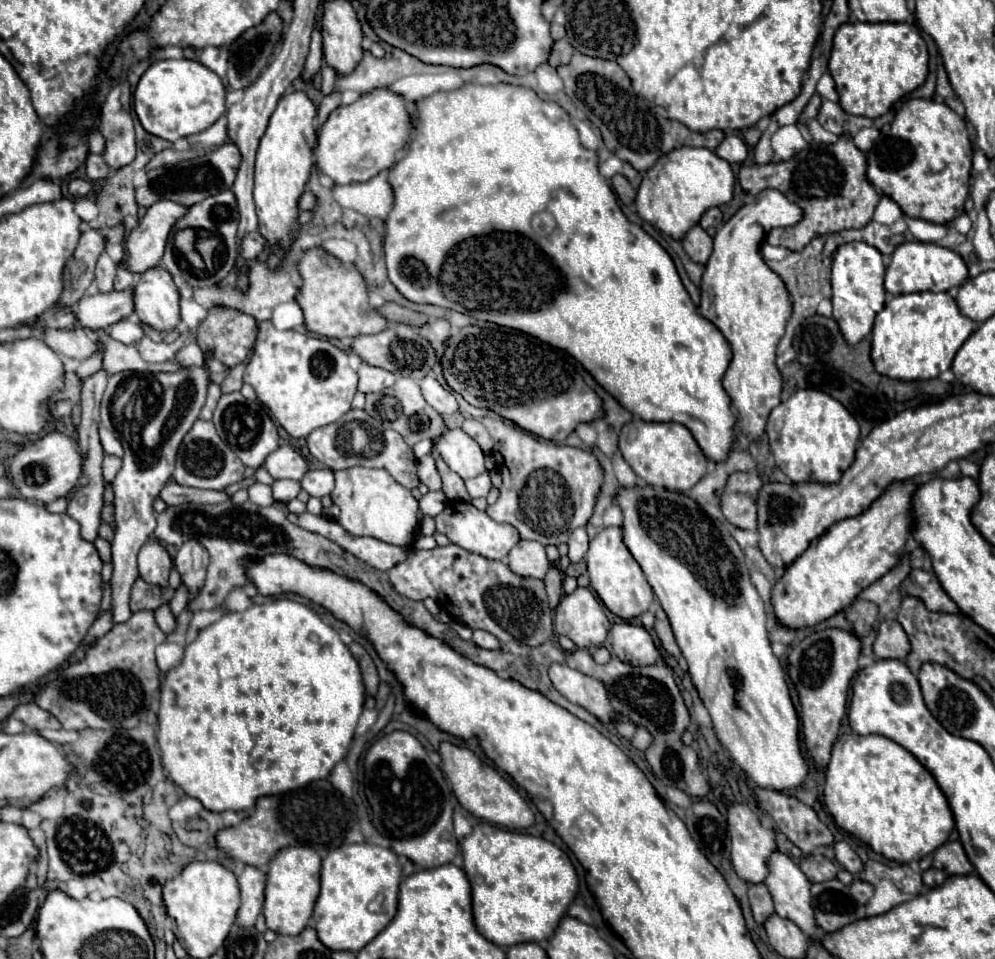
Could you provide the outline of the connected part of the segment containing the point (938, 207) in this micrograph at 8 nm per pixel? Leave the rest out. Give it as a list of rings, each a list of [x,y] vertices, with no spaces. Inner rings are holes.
[[[909,99],[895,115],[891,129],[891,137],[877,139],[875,147],[867,153],[867,177],[869,181],[881,189],[887,197],[891,197],[905,215],[925,219],[931,223],[951,223],[959,213],[965,211],[965,199],[969,197],[971,185],[971,155],[973,147],[967,135],[965,121],[949,109],[945,103],[935,99]]]

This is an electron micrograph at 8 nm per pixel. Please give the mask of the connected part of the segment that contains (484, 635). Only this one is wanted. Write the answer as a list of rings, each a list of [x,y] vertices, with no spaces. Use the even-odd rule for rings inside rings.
[[[481,629],[473,631],[472,641],[475,645],[483,647],[483,649],[501,649],[501,643],[491,633]]]

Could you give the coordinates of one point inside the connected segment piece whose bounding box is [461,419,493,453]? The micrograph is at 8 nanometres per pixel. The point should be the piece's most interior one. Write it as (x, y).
(471, 427)

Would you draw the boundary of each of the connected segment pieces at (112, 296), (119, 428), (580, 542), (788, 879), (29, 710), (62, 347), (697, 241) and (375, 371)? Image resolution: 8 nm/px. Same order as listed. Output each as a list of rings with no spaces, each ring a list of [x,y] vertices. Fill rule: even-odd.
[[[133,289],[99,293],[79,299],[75,305],[75,315],[79,325],[85,329],[105,329],[133,313]]]
[[[203,353],[205,363],[201,367],[181,367],[175,373],[135,373],[135,371],[123,371],[117,375],[109,377],[107,389],[103,393],[101,399],[101,423],[121,441],[123,445],[123,459],[121,459],[121,469],[117,473],[117,477],[113,479],[113,493],[115,493],[115,523],[117,523],[117,531],[115,531],[115,539],[111,543],[113,547],[113,577],[111,577],[111,587],[113,587],[113,621],[115,623],[123,623],[131,617],[131,609],[129,609],[129,591],[135,583],[135,579],[139,577],[137,571],[137,553],[139,547],[147,541],[147,535],[153,533],[155,529],[155,509],[153,509],[153,501],[159,497],[161,489],[167,485],[167,481],[171,479],[173,467],[175,467],[175,457],[177,457],[177,449],[179,443],[183,441],[183,437],[189,433],[189,429],[193,427],[193,423],[197,421],[205,399],[207,399],[207,387],[211,385],[209,379],[209,369],[207,369],[207,359],[211,359],[211,353]]]
[[[585,527],[575,529],[569,537],[569,559],[571,559],[571,563],[581,561],[583,555],[587,553],[587,547],[589,547],[589,537],[587,537]]]
[[[777,851],[771,855],[769,859],[769,877],[765,881],[765,885],[769,887],[771,895],[773,895],[773,901],[775,901],[775,913],[783,919],[789,919],[793,921],[803,933],[807,939],[811,941],[821,941],[821,935],[819,935],[819,927],[817,927],[817,921],[815,921],[815,913],[813,913],[813,907],[811,907],[811,881],[807,879],[807,875],[793,863],[791,857],[787,857],[785,853]]]
[[[25,703],[25,705],[19,705],[13,715],[15,719],[23,721],[29,729],[33,731],[45,731],[45,729],[61,729],[61,723],[49,713],[49,711],[43,711],[39,705],[35,703]]]
[[[77,327],[73,331],[59,331],[59,329],[47,329],[43,341],[59,355],[71,357],[71,359],[87,359],[97,351],[97,343],[91,341],[91,337],[85,333],[85,329]]]
[[[695,225],[683,239],[683,249],[687,251],[687,255],[699,263],[699,265],[705,265],[711,251],[713,251],[713,239],[699,227]]]
[[[367,363],[359,365],[359,385],[357,391],[361,393],[375,393],[375,391],[383,391],[387,387],[391,387],[395,383],[395,375],[387,369],[381,367],[373,367]]]

